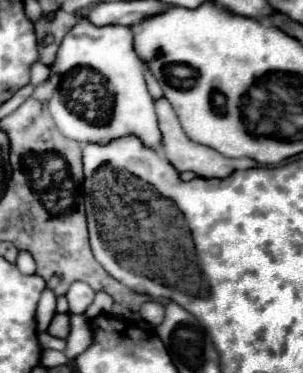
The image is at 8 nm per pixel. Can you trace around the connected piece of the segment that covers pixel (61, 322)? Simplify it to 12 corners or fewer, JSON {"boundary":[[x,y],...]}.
{"boundary":[[56,315],[48,333],[54,337],[68,337],[70,315]]}

